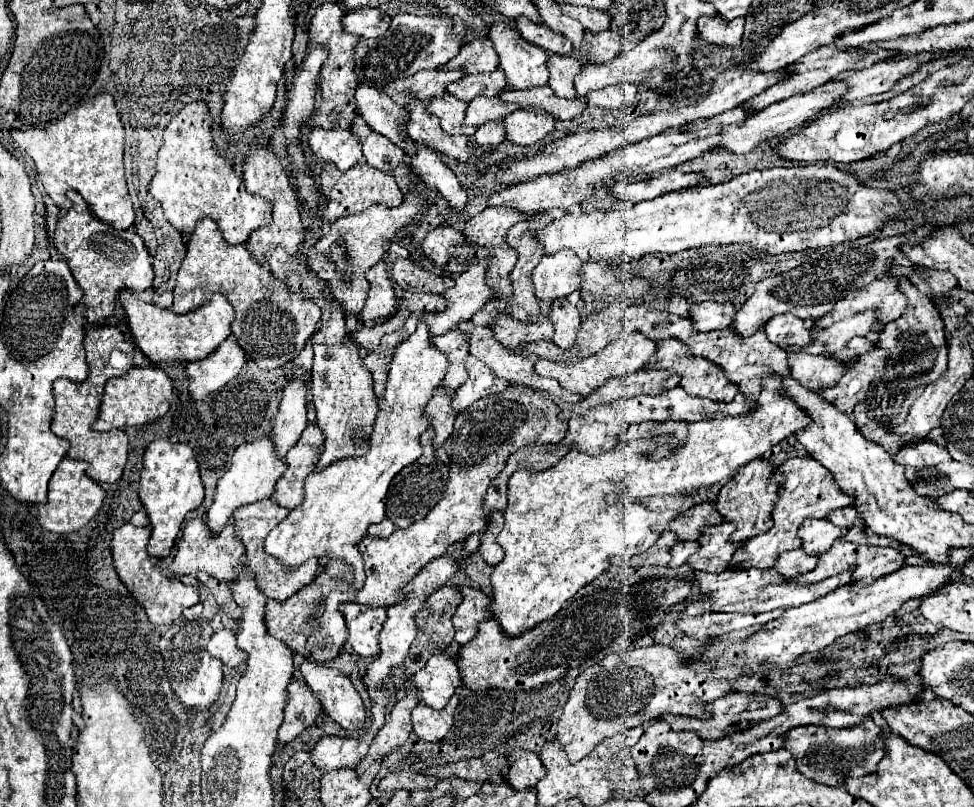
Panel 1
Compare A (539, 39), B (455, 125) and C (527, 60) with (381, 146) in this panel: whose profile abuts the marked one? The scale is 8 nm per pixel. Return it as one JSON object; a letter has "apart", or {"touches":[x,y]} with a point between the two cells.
{"A":"apart","B":"apart","C":"apart"}

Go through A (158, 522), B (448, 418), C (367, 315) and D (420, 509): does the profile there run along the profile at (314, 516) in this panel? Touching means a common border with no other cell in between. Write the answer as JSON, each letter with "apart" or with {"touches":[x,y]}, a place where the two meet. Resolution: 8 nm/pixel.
{"A":"apart","B":{"touches":[427,404]},"C":"apart","D":{"touches":[403,468]}}

